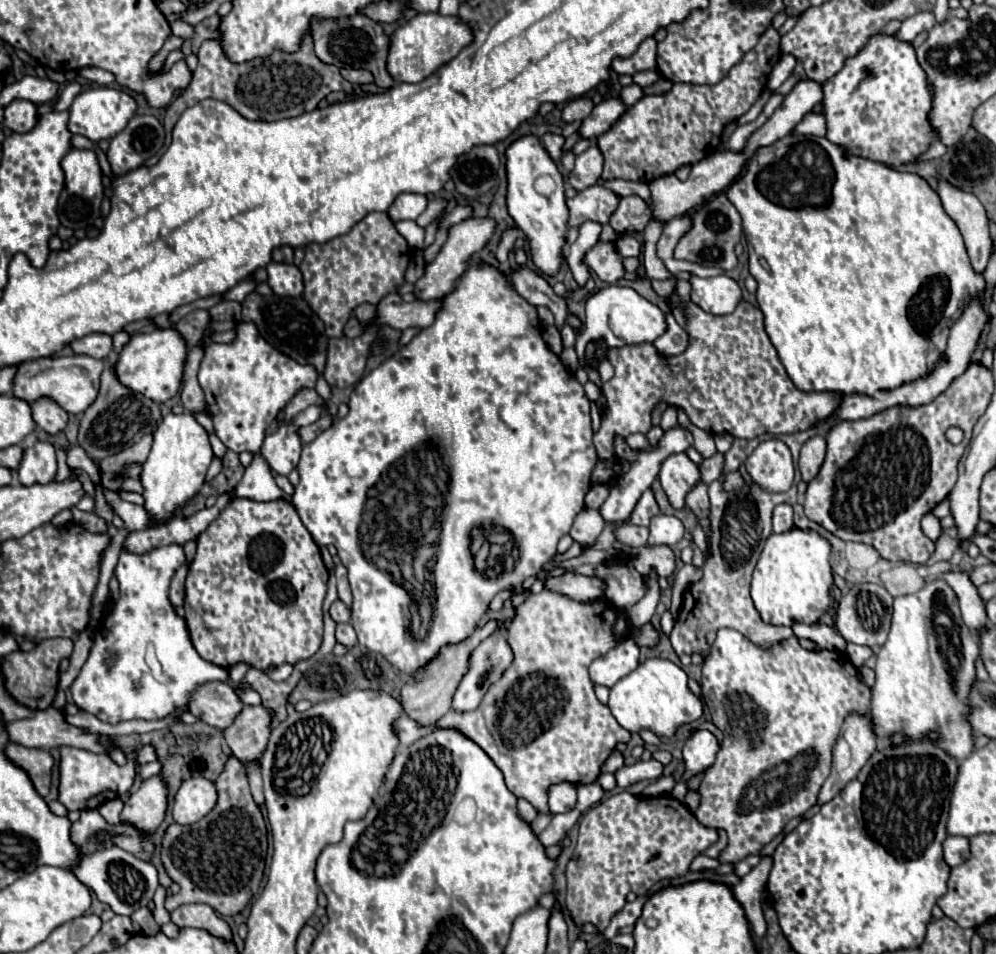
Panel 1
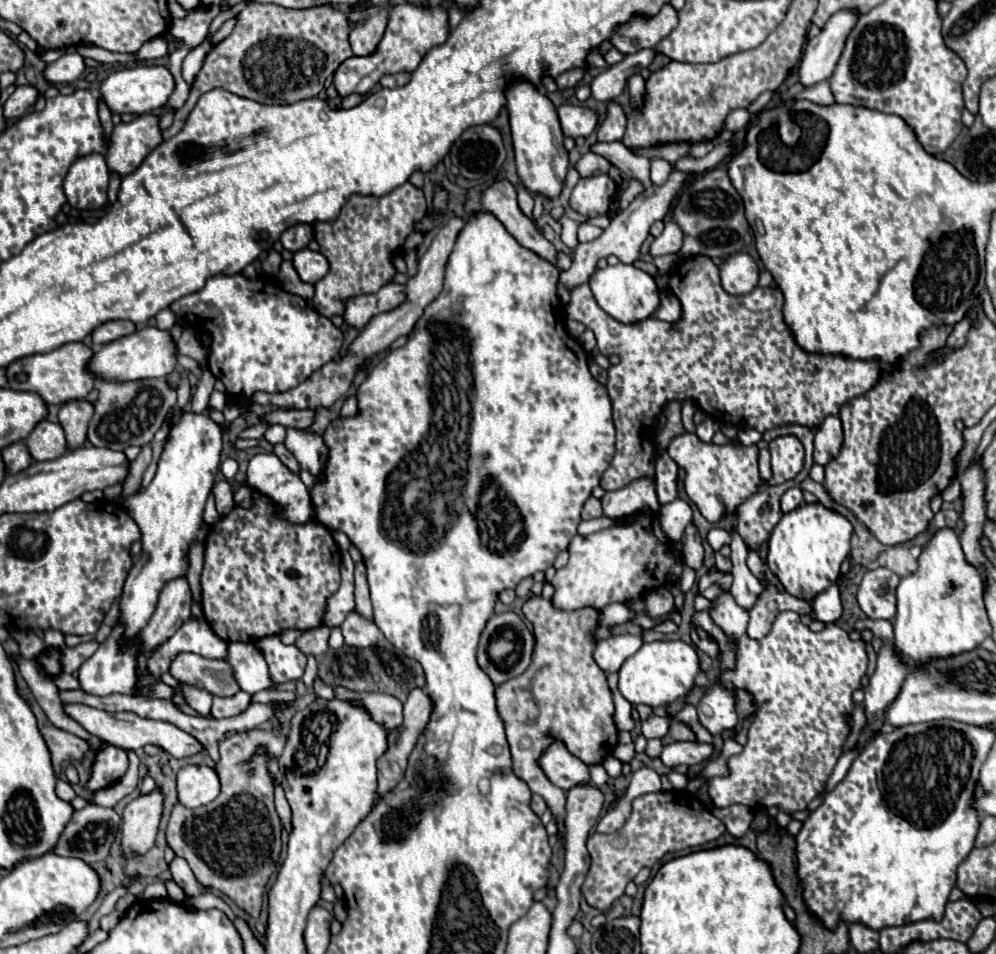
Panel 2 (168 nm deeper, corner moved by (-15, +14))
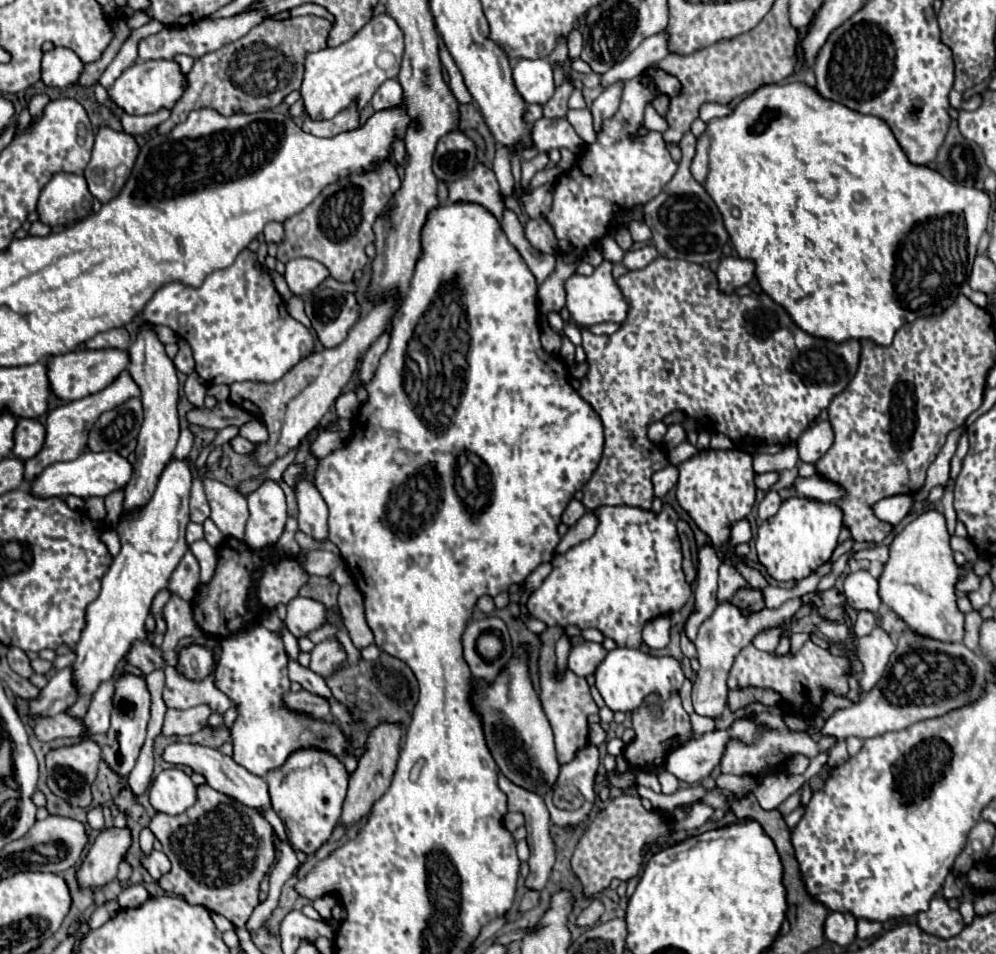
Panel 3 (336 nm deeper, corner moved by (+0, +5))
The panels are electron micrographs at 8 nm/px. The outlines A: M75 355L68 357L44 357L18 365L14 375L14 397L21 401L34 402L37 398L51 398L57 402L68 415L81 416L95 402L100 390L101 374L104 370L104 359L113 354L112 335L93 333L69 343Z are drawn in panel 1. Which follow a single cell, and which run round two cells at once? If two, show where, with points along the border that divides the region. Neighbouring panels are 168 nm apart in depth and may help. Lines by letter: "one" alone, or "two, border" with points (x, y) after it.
A: two, border (75, 355), (83, 354), (103, 359)

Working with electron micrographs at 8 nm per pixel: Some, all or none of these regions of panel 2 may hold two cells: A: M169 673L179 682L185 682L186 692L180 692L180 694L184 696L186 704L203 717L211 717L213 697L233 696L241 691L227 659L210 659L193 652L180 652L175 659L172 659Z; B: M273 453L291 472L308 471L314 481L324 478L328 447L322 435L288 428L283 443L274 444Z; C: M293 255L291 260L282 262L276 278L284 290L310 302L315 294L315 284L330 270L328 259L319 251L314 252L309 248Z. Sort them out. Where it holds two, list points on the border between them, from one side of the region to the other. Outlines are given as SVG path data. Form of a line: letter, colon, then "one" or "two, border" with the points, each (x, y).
A: two, border (185, 683), (204, 687), (213, 696)
B: two, border (282, 443), (295, 458), (301, 470)
C: two, border (291, 260), (297, 275), (304, 281), (314, 285)

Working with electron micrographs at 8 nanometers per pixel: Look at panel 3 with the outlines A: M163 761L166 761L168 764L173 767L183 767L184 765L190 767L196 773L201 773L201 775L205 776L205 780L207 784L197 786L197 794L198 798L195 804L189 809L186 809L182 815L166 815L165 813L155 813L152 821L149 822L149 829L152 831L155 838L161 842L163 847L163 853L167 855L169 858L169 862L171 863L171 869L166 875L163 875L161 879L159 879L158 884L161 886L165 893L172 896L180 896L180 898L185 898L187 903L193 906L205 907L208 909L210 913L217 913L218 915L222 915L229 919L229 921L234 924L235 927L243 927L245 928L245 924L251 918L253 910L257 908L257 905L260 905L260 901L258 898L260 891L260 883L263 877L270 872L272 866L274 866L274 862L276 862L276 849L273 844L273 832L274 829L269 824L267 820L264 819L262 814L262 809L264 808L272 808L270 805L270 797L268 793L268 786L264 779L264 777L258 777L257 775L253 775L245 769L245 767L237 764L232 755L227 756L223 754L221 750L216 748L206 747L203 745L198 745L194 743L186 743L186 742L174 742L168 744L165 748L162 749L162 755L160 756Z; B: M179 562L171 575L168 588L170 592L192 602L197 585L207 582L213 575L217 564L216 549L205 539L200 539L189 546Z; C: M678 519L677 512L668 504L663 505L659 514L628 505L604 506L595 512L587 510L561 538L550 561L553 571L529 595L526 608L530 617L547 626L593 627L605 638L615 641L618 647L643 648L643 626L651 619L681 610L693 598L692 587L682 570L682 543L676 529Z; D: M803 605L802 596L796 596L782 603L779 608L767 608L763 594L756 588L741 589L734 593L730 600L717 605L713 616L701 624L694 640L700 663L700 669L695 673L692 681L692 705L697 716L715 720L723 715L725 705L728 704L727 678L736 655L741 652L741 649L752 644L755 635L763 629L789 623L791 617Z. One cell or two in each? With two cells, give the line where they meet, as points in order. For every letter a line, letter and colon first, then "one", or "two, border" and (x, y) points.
A: two, border (205, 784), (233, 797), (260, 811)
B: two, border (190, 549), (190, 552), (198, 561), (200, 567), (199, 579), (201, 581)
C: two, border (594, 512), (598, 522), (593, 534), (589, 538), (570, 546), (563, 552), (556, 553)
D: two, border (729, 600), (746, 613), (752, 609), (765, 607)

